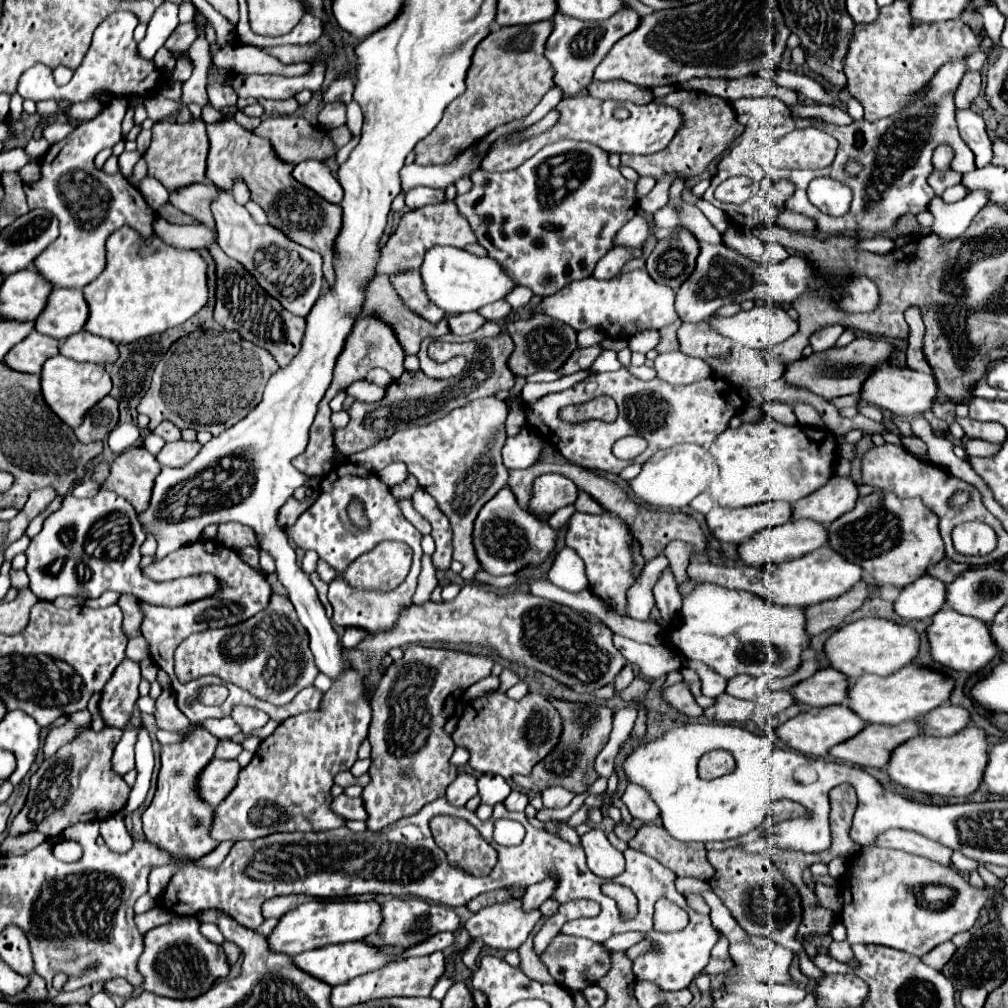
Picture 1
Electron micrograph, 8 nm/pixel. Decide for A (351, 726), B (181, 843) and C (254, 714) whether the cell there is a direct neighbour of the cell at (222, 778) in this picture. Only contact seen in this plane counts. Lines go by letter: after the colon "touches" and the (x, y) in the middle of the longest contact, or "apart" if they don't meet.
A: touches (229, 790)
B: touches (195, 785)
C: apart

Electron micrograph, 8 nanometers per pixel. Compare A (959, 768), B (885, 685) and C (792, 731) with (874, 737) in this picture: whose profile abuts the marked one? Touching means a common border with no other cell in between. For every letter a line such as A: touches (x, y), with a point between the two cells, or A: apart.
A: touches (897, 746)
B: touches (885, 724)
C: touches (847, 738)

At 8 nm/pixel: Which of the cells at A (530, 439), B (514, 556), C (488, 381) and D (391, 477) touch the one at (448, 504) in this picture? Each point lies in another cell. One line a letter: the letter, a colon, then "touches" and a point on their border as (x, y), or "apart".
A: touches (501, 456)
B: touches (472, 527)
C: touches (420, 425)
D: touches (395, 461)

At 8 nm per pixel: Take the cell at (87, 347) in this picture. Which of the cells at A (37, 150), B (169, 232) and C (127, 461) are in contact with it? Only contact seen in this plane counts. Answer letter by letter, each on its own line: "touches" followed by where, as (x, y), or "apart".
A: apart
B: apart
C: apart

